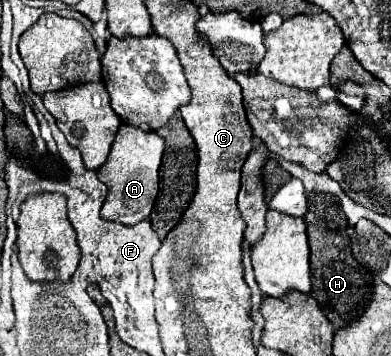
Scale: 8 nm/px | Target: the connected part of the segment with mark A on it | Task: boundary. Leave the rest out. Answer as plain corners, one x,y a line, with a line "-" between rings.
122,124
118,128
110,154
106,162
98,168
98,180
108,186
108,194
100,210
102,212
100,216
104,220
114,220
132,226
150,216
158,194
158,182
160,182
158,168
162,162
162,152
164,152
164,140
158,134
144,132
128,124

